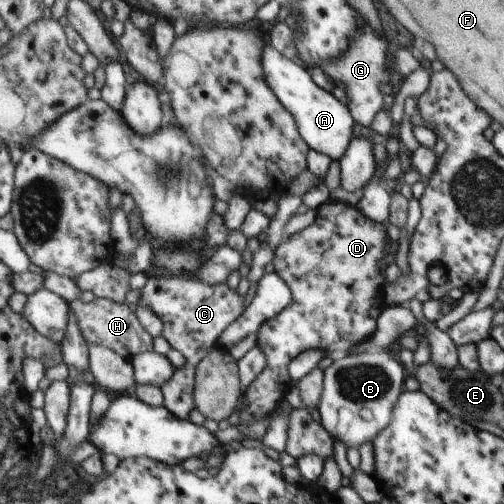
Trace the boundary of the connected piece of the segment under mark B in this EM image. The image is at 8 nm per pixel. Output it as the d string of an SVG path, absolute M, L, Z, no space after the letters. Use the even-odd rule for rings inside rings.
M377 349L364 353L348 352L346 354L346 357L333 361L330 366L325 369L324 373L324 391L322 392L320 403L317 406L321 416L320 422L322 423L322 425L327 429L327 432L330 432L334 436L335 440L345 443L347 445L347 448L357 449L359 448L359 446L361 446L361 444L365 444L365 442L372 442L372 440L375 438L375 435L377 435L380 430L383 430L383 428L385 428L385 426L390 423L392 406L395 404L397 397L404 390L404 379L406 377L404 368L401 366L401 364L397 363L393 358L391 358L391 356L389 356L386 349Z

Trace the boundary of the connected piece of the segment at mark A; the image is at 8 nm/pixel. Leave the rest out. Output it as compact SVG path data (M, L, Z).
M264 43L263 66L268 83L282 103L290 109L297 121L301 136L310 148L340 161L345 156L349 142L354 136L355 122L347 105L337 100L331 92L319 88L313 82L309 68L301 68L270 44Z

